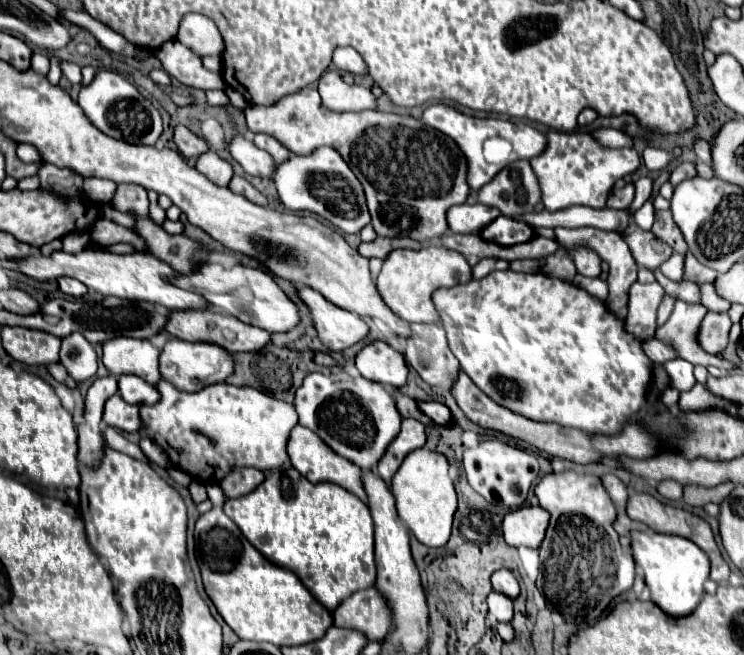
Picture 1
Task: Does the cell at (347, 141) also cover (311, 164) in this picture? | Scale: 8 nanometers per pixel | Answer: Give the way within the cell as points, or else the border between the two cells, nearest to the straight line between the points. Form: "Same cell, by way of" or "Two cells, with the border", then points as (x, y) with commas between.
Two cells, with the border (293, 154), (306, 156), (311, 155), (320, 147), (334, 147), (346, 160), (350, 169), (352, 169), (358, 181), (362, 184), (371, 221)

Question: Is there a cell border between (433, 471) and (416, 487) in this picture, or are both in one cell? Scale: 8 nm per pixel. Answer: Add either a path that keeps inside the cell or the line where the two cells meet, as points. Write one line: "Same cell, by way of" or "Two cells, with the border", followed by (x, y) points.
Same cell, by way of (424, 479)

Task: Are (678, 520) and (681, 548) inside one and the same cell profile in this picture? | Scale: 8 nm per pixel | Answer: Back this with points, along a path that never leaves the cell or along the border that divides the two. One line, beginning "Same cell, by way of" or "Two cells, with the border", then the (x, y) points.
Two cells, with the border (650, 532), (679, 535), (698, 545), (710, 558), (710, 578)

